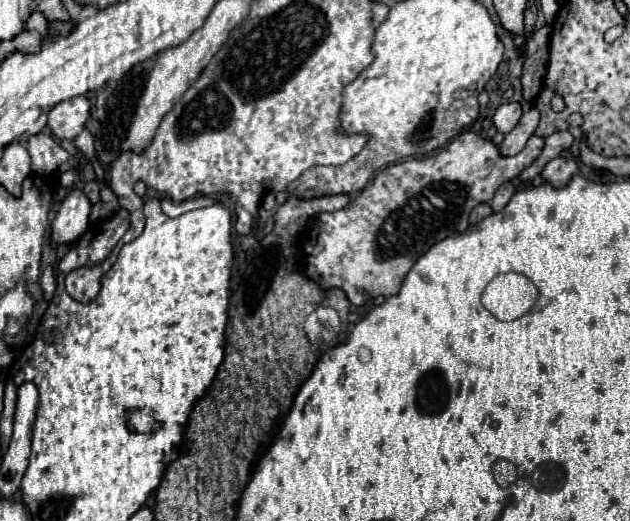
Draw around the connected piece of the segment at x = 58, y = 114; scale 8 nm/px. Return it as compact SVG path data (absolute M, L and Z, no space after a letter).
M79 95L67 101L61 101L49 111L49 129L59 139L75 139L89 119L89 99Z

